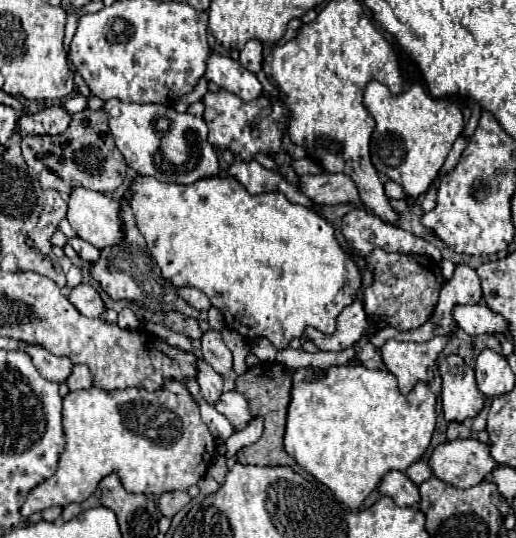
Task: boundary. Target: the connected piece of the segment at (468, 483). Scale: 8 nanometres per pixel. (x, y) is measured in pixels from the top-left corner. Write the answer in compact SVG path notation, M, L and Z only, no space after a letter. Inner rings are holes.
M477 438L453 440L437 446L429 464L437 478L455 488L477 486L497 468L497 462L489 454L489 444Z

